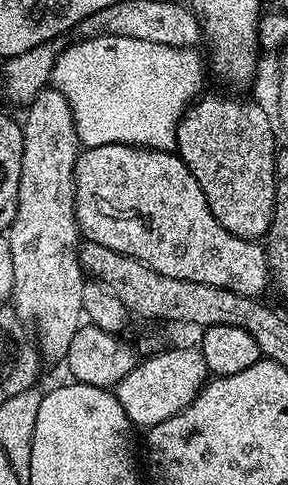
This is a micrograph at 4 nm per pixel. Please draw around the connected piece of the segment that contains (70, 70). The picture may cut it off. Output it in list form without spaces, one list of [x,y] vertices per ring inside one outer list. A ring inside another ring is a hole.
[[[114,34],[82,38],[74,43],[74,46],[73,43],[66,45],[55,60],[51,86],[64,96],[71,108],[78,143],[85,148],[114,142],[143,146],[146,150],[172,151],[177,145],[177,126],[181,123],[181,117],[202,93],[201,81],[205,78],[206,70],[202,55],[200,58],[196,54],[198,51],[193,48],[151,44],[147,40]]]

